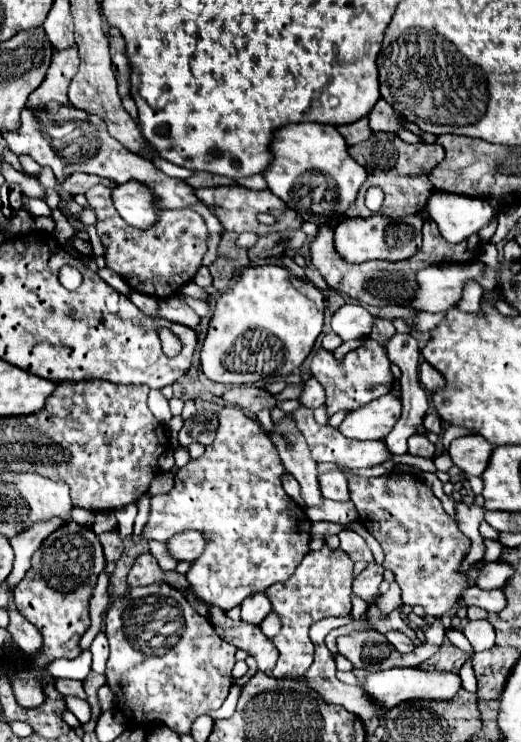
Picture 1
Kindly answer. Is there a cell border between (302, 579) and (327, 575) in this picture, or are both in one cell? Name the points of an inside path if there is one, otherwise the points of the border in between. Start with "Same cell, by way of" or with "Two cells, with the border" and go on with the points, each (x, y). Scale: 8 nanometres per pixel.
Same cell, by way of (312, 573)

